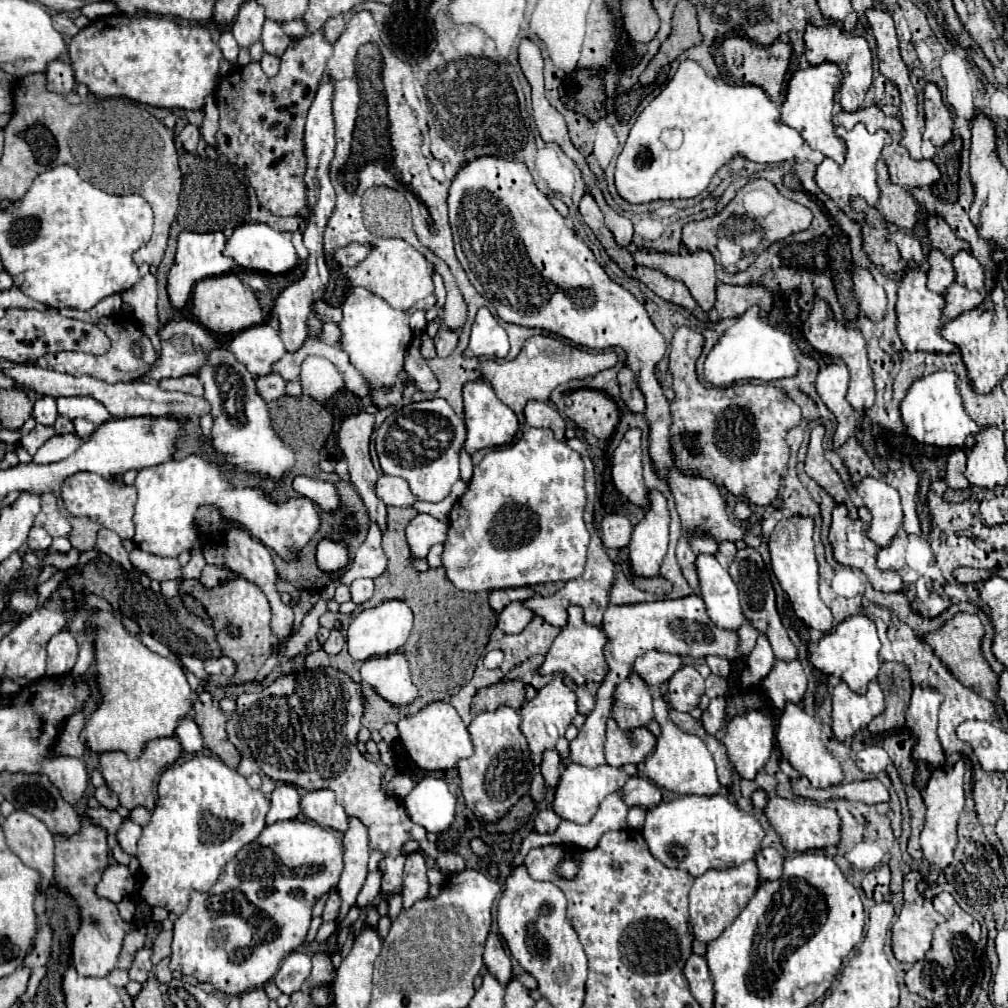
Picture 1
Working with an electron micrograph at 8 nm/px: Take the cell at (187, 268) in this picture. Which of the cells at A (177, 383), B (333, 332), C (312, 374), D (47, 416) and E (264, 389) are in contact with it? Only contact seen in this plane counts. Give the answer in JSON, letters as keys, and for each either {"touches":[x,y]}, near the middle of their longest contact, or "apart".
{"A":"apart","B":"apart","C":"apart","D":"apart","E":"apart"}

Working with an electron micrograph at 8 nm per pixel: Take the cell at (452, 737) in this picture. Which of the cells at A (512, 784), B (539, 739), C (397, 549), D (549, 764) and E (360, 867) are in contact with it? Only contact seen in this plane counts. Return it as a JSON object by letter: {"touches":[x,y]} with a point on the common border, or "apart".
{"A":{"touches":[472,746]},"B":"apart","C":{"touches":[421,708]},"D":"apart","E":"apart"}

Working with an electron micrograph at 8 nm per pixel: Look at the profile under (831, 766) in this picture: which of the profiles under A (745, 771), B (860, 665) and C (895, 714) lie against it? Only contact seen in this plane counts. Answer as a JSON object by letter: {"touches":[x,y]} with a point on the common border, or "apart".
{"A":{"touches":[774,739]},"B":"apart","C":"apart"}

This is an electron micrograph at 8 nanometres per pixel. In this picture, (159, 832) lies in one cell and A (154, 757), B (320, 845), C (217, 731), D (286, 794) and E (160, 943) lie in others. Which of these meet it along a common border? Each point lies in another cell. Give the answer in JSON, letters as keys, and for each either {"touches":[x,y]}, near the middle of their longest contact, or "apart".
{"A":{"touches":[157,781]},"B":{"touches":[220,871]},"C":{"touches":[224,762]},"D":{"touches":[267,812]},"E":"apart"}

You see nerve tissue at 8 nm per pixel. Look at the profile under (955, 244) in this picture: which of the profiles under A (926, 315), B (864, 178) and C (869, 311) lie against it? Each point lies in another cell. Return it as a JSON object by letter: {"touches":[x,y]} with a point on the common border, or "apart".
{"A":"apart","B":"apart","C":"apart"}

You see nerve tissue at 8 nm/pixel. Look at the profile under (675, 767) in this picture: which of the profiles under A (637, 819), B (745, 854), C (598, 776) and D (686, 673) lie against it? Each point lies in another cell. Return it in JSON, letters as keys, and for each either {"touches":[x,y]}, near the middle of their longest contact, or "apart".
{"A":"apart","B":{"touches":[701,794]},"C":"apart","D":{"touches":[667,701]}}

